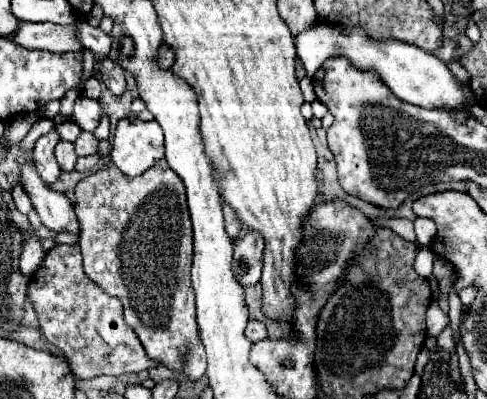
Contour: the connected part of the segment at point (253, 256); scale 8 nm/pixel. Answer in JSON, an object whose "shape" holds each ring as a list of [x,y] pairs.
{"shape":[[[248,232],[242,240],[238,240],[234,244],[232,272],[244,288],[256,286],[260,282],[262,248],[264,248],[264,242],[256,232]]]}

